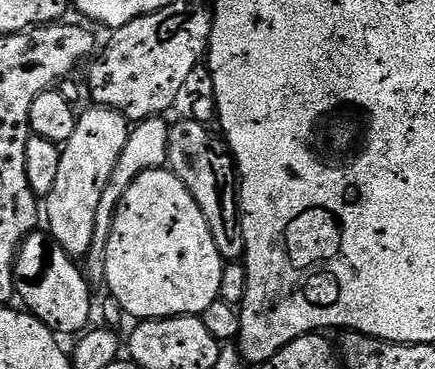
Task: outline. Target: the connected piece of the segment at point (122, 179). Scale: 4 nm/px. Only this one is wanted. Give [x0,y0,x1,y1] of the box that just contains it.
[87,117,170,281]

